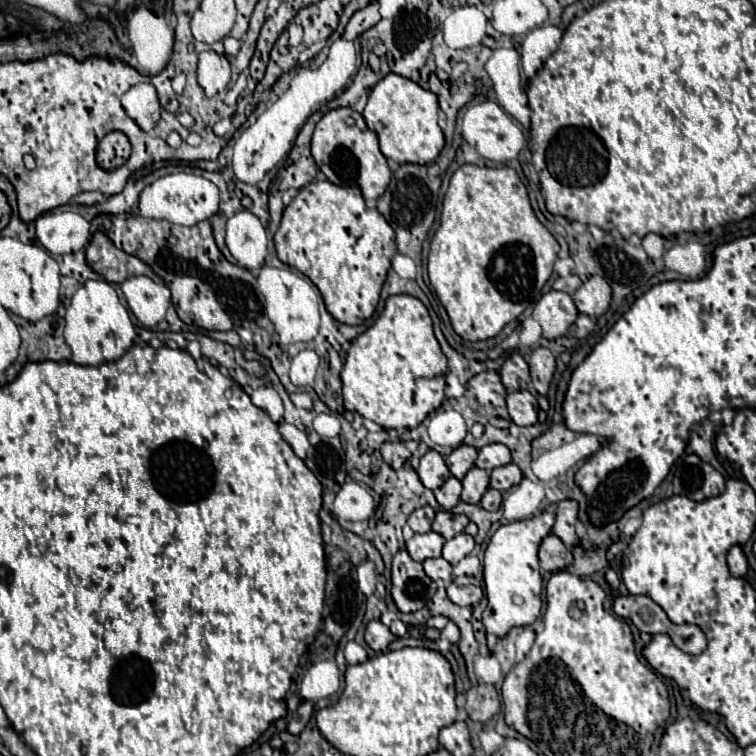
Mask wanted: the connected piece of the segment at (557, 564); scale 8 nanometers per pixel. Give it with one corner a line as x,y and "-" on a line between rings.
554,534
546,536
540,544
540,566
546,572
558,572
572,564
572,552

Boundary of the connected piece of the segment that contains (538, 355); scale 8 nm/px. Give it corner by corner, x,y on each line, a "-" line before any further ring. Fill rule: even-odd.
536,348
528,356
528,364
530,364
532,384
534,384
536,392
542,394
542,396
546,396
550,380
552,380
554,370
556,370
556,360
554,360
552,352
548,348

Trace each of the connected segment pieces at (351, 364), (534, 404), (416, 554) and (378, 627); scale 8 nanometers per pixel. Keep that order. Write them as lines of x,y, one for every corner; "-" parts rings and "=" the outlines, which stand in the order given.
406,294
388,296
380,318
362,332
347,352
342,368
342,396
350,412
370,418
382,428
416,428
430,412
444,402
446,356
432,332
426,306
=
528,390
508,394
508,412
514,424
518,426
532,426
538,420
538,400
=
426,532
426,534
414,534
414,538
406,544
408,554
416,562
424,562
428,558
438,558
442,554
444,538
436,532
=
372,620
366,626
364,638
374,652
388,652
388,644
394,640
394,634
380,620

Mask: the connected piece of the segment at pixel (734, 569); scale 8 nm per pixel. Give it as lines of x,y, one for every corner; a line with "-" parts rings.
732,546
732,548
730,548
730,552
728,552
728,568
730,568
730,572
732,572
734,576
738,576
738,578
746,576
746,572
748,572
748,562
746,562
746,556
744,556
744,552
742,552
740,546

